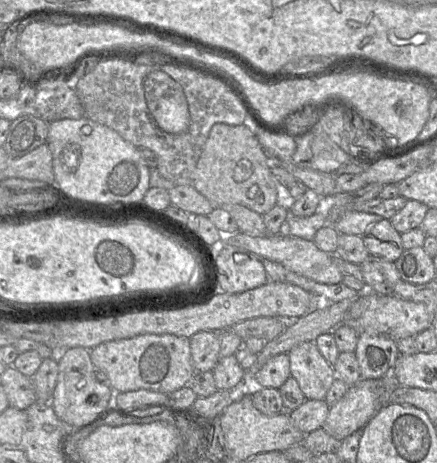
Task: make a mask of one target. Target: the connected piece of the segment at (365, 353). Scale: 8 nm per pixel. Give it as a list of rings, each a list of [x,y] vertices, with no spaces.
[[[367,332],[359,333],[354,352],[362,379],[380,379],[390,375],[400,357],[395,339]]]

